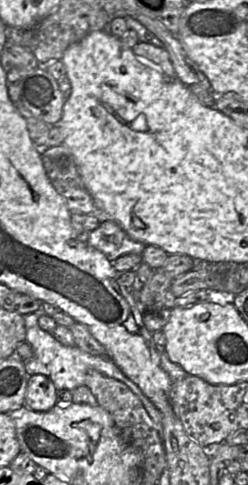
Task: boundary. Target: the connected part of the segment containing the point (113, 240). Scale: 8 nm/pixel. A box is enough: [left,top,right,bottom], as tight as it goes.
[88,218,145,262]

